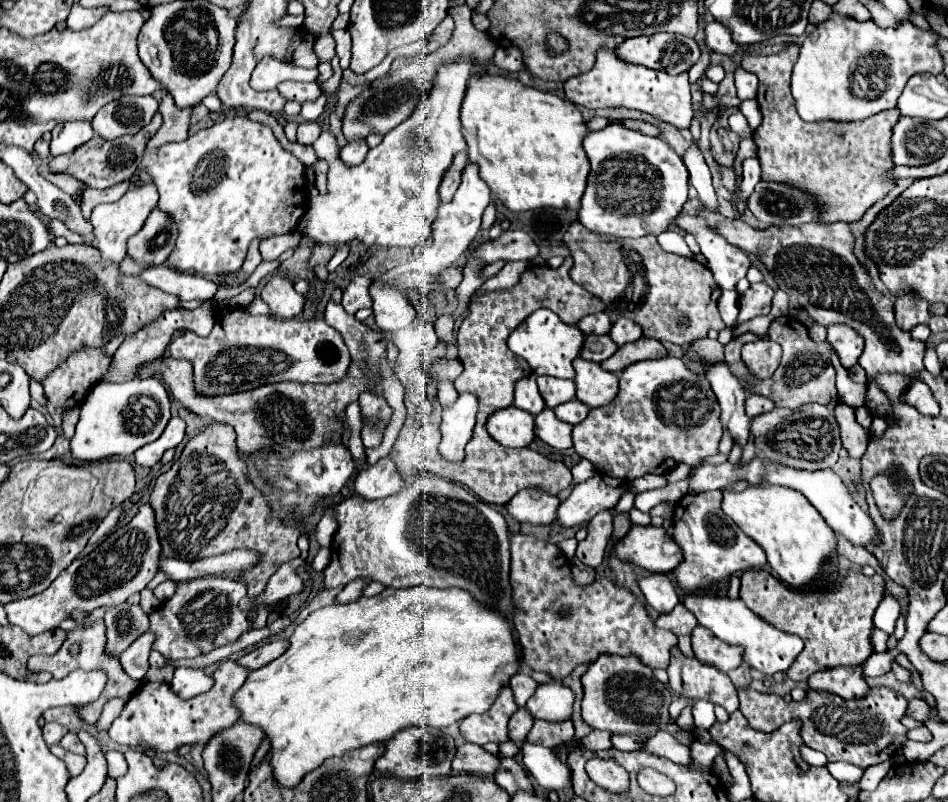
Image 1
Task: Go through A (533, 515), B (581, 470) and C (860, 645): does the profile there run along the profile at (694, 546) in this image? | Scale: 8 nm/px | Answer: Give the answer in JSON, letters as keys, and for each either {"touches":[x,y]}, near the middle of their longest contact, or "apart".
{"A":"apart","B":"apart","C":{"touches":[753,569]}}

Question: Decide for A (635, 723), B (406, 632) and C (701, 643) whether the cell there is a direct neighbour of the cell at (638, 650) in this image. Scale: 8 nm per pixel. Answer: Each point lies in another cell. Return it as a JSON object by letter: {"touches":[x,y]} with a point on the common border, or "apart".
{"A":{"touches":[624,656]},"B":{"touches":[513,630]},"C":"apart"}

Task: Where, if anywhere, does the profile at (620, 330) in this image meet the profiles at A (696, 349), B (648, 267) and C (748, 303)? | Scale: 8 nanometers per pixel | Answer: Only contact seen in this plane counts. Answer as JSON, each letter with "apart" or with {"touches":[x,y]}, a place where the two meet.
{"A":"apart","B":{"touches":[635,323]},"C":"apart"}

